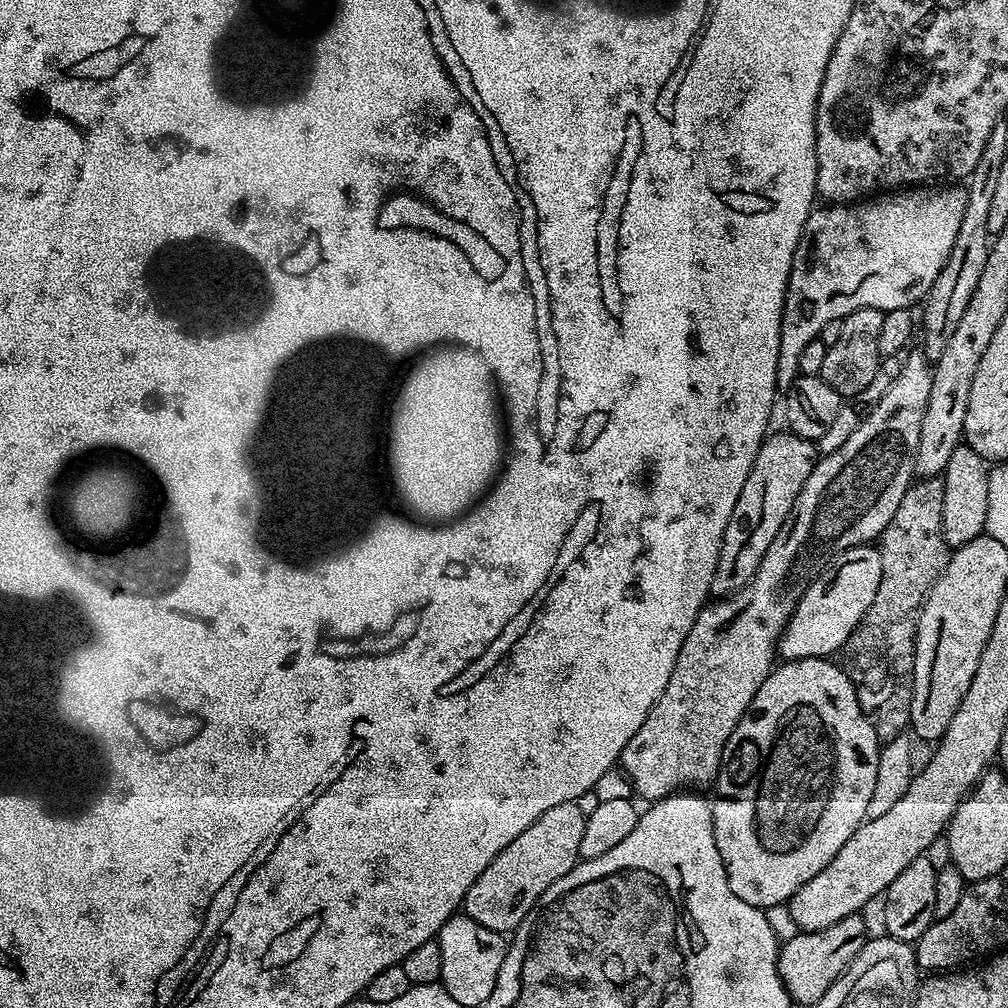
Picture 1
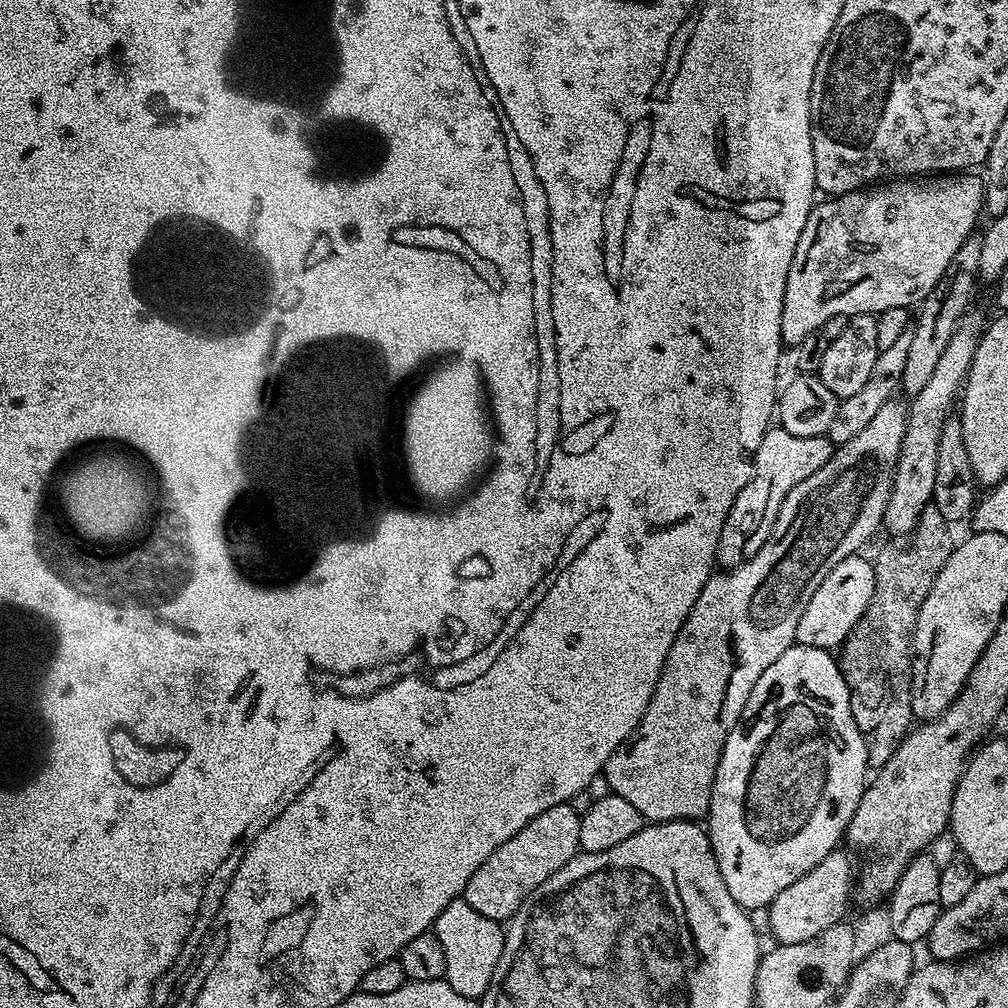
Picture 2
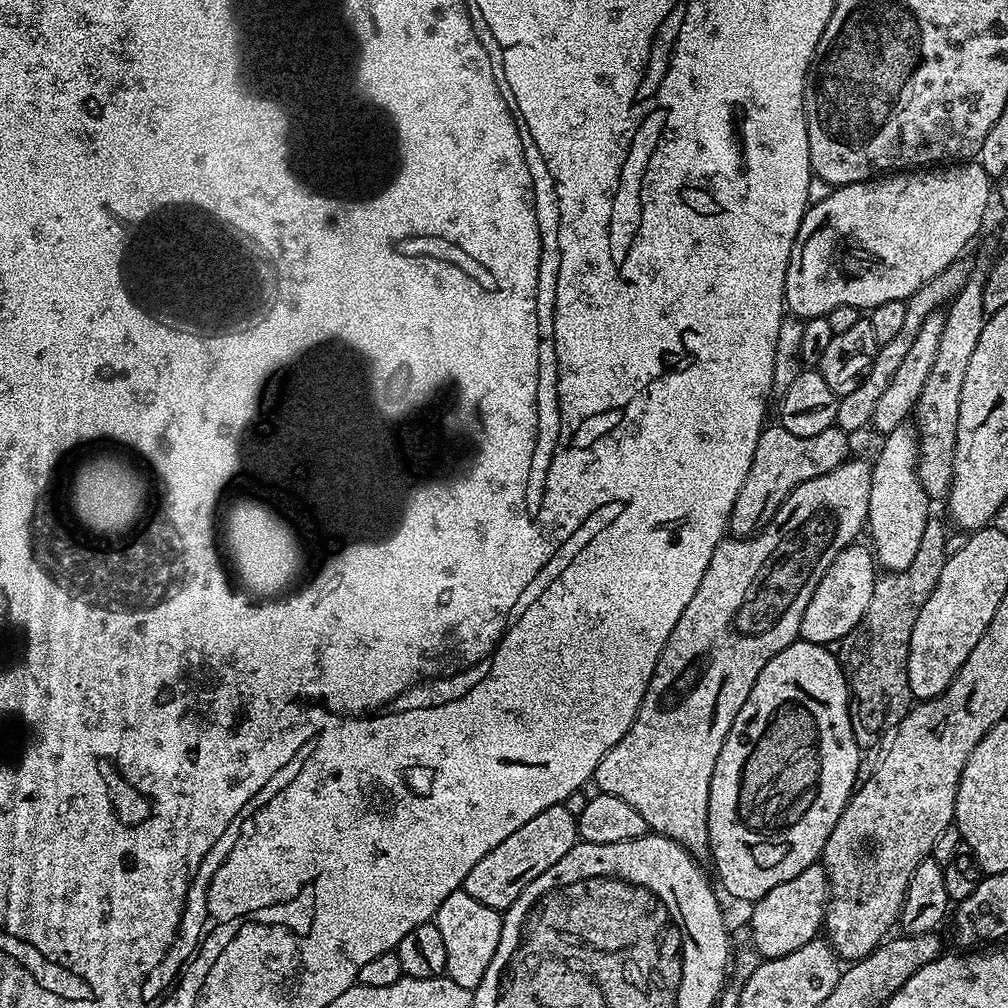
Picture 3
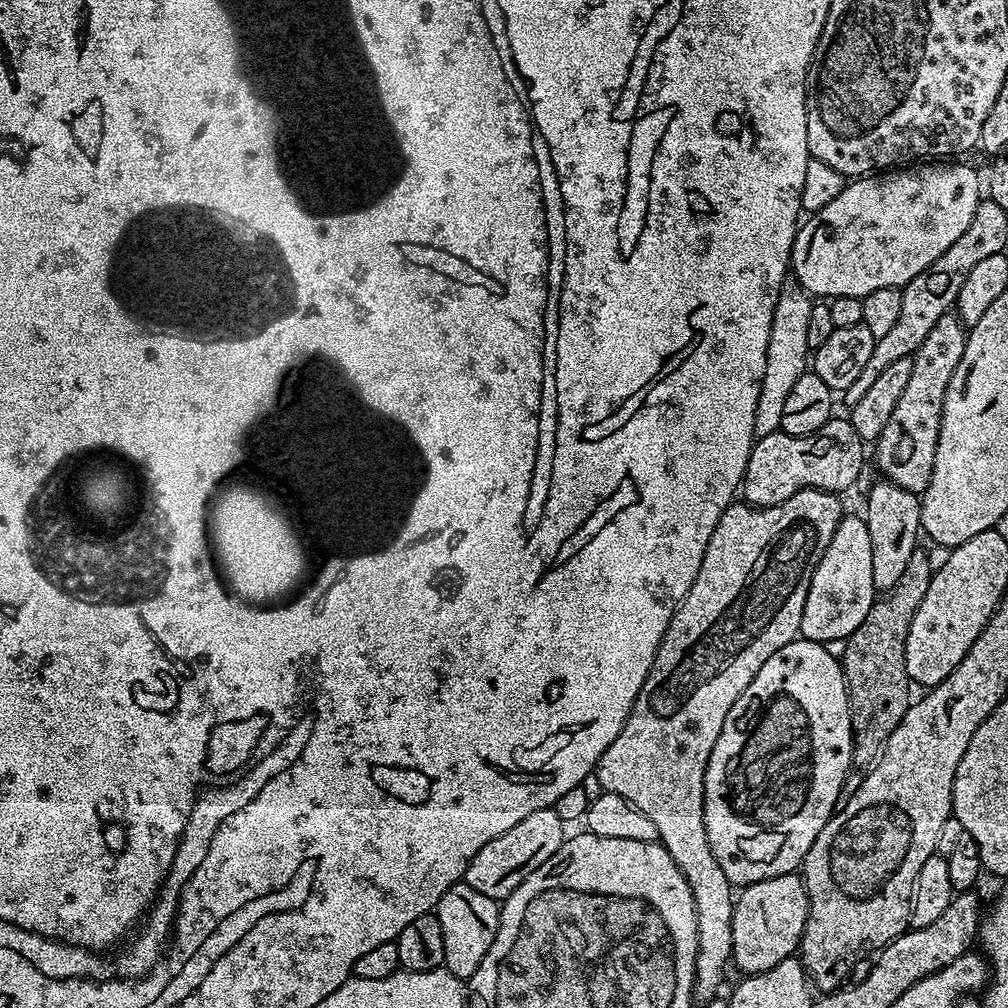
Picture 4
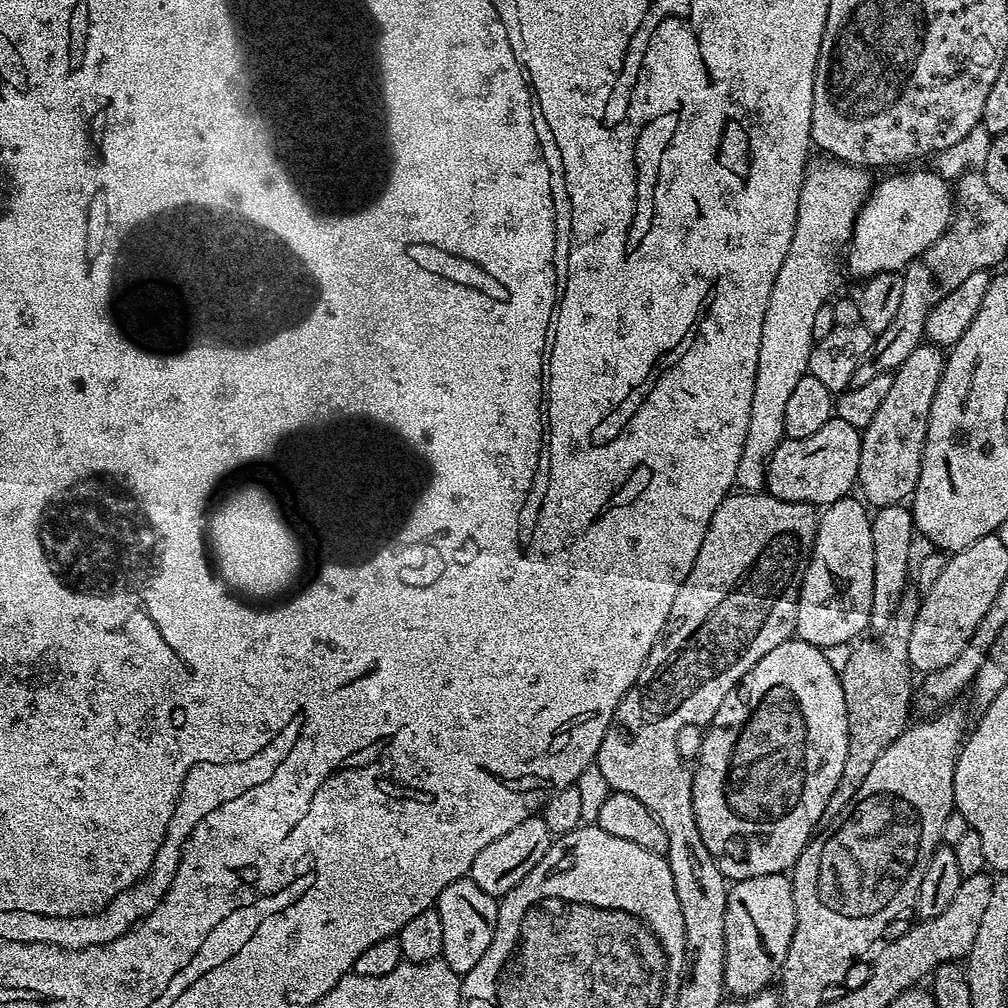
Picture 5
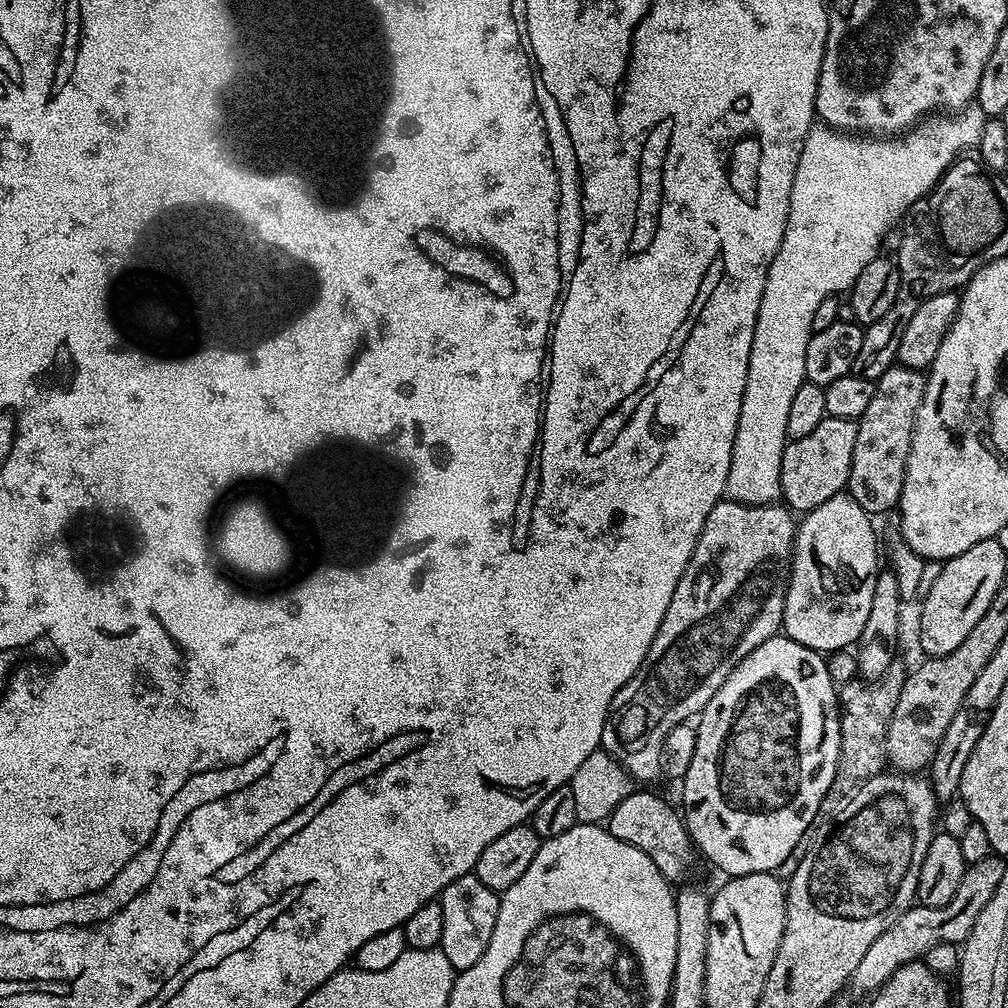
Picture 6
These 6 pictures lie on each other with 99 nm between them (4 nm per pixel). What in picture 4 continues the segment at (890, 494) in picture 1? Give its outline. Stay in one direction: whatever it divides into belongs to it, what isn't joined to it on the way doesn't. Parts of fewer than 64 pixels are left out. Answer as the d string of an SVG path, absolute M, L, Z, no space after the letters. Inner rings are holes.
M807 488L798 494L794 494L786 502L775 504L769 508L753 506L747 502L734 502L718 518L718 526L714 526L714 534L710 534L710 542L706 542L706 554L702 554L702 566L698 566L698 578L690 586L686 598L676 608L676 613L672 616L672 621L668 624L666 634L656 651L654 662L650 666L650 674L646 682L642 682L642 690L638 690L638 698L632 704L632 713L626 718L621 726L617 737L606 746L600 761L596 763L595 776L598 778L601 789L605 792L618 794L618 798L626 798L646 818L650 818L659 843L664 845L664 849L674 858L678 870L686 878L690 888L692 901L694 902L694 918L696 919L696 958L694 969L696 968L696 981L692 984L692 996L698 1003L704 1004L707 1000L712 1000L716 996L716 991L720 988L720 983L724 980L724 971L730 968L732 959L732 905L734 903L734 886L722 874L722 866L718 866L718 858L714 858L714 850L710 850L710 842L706 838L706 826L704 825L704 771L706 762L710 758L710 750L722 730L722 722L726 720L726 714L734 702L750 686L754 674L762 670L762 662L770 658L770 654L778 654L782 646L786 646L791 640L800 636L802 626L802 610L806 606L806 594L810 590L810 578L830 544L830 538L834 538L834 530L838 526L842 515L842 509L835 495L830 492L819 492L816 488Z

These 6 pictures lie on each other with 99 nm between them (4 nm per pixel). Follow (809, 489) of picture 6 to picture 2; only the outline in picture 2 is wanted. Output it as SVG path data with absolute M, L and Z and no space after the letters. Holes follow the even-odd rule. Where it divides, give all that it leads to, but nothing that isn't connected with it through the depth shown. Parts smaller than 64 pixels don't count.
M769 427L762 438L762 446L758 446L752 457L750 482L742 486L742 494L734 498L734 506L730 506L730 514L726 514L716 551L716 564L721 569L742 566L742 562L762 550L766 538L770 538L778 510L782 510L782 502L786 502L786 494L790 494L798 482L806 482L814 470L822 470L822 466L830 462L833 451L834 445L827 435L795 436L782 427Z

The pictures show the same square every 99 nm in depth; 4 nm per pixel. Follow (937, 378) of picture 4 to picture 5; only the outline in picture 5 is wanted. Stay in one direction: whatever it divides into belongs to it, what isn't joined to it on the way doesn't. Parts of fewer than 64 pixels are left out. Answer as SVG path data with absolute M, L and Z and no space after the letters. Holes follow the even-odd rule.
M927 342L918 345L914 354L910 354L910 358L906 358L906 362L902 362L902 366L892 373L886 399L882 401L882 406L878 406L874 418L870 418L870 426L862 429L862 454L858 454L856 483L858 492L861 492L859 495L873 509L904 504L916 493L930 406L942 378L945 359L945 353L936 345Z

